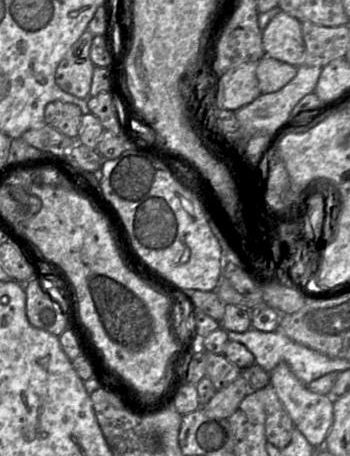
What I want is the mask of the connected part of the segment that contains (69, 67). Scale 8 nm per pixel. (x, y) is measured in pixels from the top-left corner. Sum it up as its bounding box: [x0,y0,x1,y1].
[55,30,94,99]

